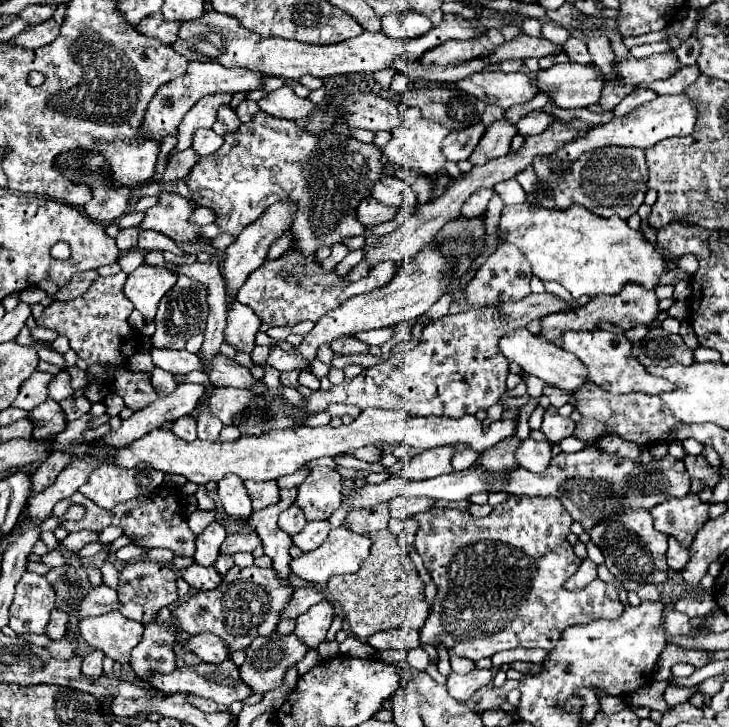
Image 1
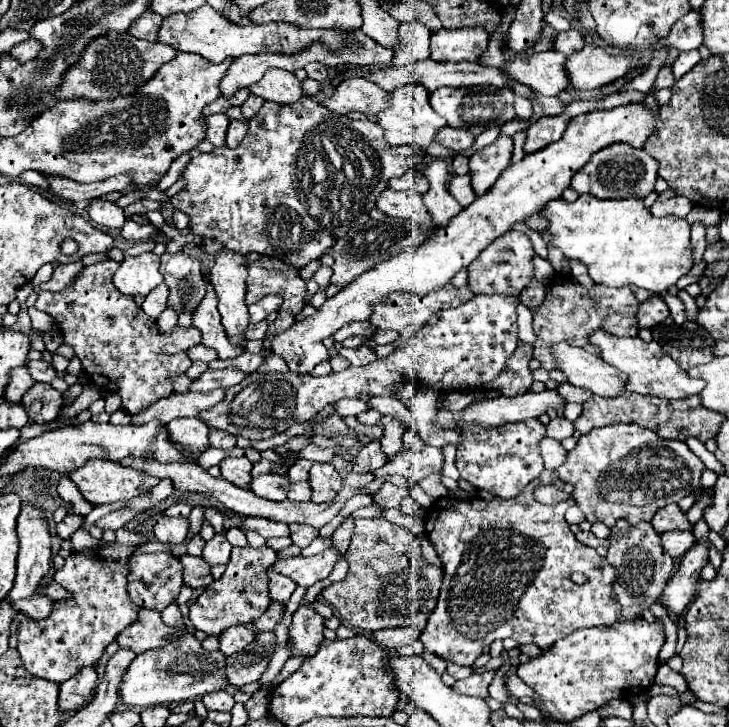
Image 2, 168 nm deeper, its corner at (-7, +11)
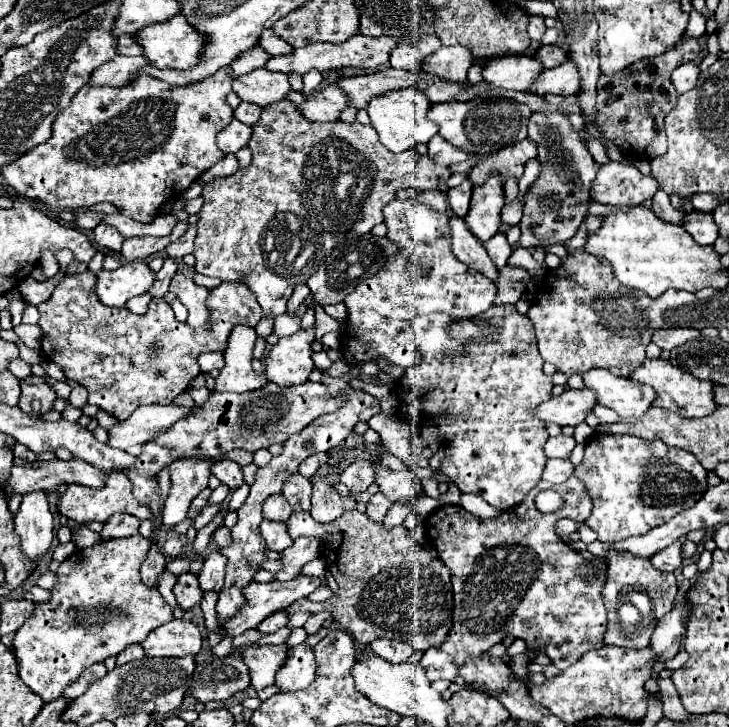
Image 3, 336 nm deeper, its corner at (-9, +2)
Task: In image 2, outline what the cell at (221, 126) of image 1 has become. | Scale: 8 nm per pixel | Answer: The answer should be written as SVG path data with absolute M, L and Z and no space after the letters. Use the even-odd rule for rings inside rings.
M230 118L230 126L228 126L228 132L226 132L226 146L236 148L240 144L240 140L246 136L246 130L248 130L248 122Z

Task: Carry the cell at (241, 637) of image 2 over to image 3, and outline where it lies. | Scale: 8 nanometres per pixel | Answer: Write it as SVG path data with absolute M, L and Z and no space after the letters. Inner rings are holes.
M248 645L240 651L240 659L248 665L250 679L252 679L250 685L258 691L268 685L274 685L276 671L288 659L288 647L286 645L262 645L262 647Z

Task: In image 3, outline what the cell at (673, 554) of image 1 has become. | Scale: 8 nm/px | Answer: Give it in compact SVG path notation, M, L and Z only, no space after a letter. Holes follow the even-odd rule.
M674 541L672 545L668 545L668 549L662 549L660 553L656 553L656 557L652 557L650 563L658 571L676 571L682 565L680 553L682 553L682 545L680 541Z

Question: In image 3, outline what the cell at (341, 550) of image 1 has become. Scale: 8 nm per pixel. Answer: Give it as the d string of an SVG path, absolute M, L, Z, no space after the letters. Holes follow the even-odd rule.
M298 575L296 579L284 581L284 583L282 583L282 581L270 581L270 583L256 583L256 581L252 581L252 583L248 583L248 585L244 587L244 591L242 591L246 603L238 609L236 615L232 615L228 621L220 623L220 627L222 627L222 631L226 633L226 637L232 639L232 637L240 635L240 633L244 633L244 631L248 631L248 629L254 629L254 627L256 627L260 621L264 621L268 615L272 615L272 613L276 613L276 611L286 611L288 605L292 605L294 601L298 601L298 599L302 599L302 597L308 597L316 587L320 587L320 579L308 577L308 575Z

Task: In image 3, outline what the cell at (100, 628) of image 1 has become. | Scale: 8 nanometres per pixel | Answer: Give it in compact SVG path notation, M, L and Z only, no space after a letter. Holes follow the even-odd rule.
M172 619L166 625L154 629L144 641L144 653L148 657L184 657L198 655L202 637L192 621Z

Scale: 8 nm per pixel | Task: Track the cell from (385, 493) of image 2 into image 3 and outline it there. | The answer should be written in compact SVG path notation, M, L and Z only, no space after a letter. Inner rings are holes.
M376 493L370 497L366 505L366 515L370 517L370 521L382 521L390 507L392 507L392 501L388 501L382 493Z

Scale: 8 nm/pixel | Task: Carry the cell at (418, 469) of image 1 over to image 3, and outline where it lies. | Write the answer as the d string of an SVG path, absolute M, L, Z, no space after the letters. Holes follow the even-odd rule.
M380 469L376 473L376 485L380 487L380 493L386 495L390 501L398 501L402 497L416 495L416 481L418 477L410 471L390 471Z

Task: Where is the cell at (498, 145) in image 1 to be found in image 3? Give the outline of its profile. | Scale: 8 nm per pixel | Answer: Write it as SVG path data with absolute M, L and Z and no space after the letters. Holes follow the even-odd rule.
M492 175L482 187L474 187L470 211L464 217L464 223L480 243L486 243L490 237L496 235L500 227L502 205L504 205L504 189L500 177Z

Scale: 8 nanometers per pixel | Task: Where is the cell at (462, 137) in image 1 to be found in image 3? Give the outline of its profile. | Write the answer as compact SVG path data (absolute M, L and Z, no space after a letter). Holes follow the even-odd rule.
M436 135L432 137L432 141L428 141L428 157L432 157L432 161L436 161L438 165L452 165L452 163L466 161L468 153L464 153L462 149L456 149L454 145L448 145L448 141Z

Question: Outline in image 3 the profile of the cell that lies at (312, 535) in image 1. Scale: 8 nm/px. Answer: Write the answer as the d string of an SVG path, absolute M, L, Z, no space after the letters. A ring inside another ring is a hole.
M298 537L294 539L294 545L288 547L286 551L282 551L280 561L282 561L282 569L274 573L276 581L290 581L292 577L298 577L302 567L316 559L320 551L320 541L314 537Z

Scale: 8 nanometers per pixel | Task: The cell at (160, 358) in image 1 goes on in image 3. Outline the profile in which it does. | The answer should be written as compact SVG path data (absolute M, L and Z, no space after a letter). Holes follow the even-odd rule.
M204 353L198 357L198 363L200 363L200 369L202 373L210 373L214 369L222 369L224 367L224 353Z

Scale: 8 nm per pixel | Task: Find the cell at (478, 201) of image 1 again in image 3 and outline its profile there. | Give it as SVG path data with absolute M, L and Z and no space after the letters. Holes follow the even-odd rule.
M462 181L458 187L448 191L448 205L456 217L464 217L468 213L470 195L472 195L472 183L470 181Z

